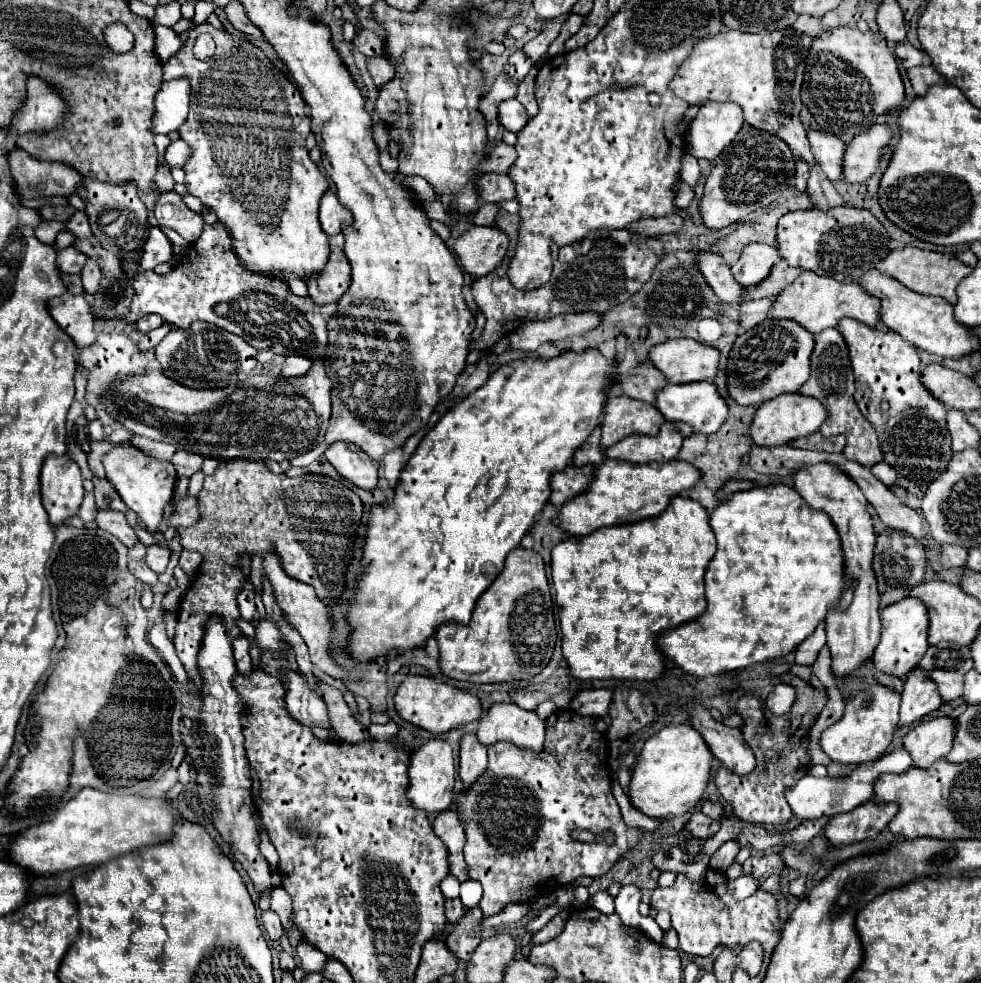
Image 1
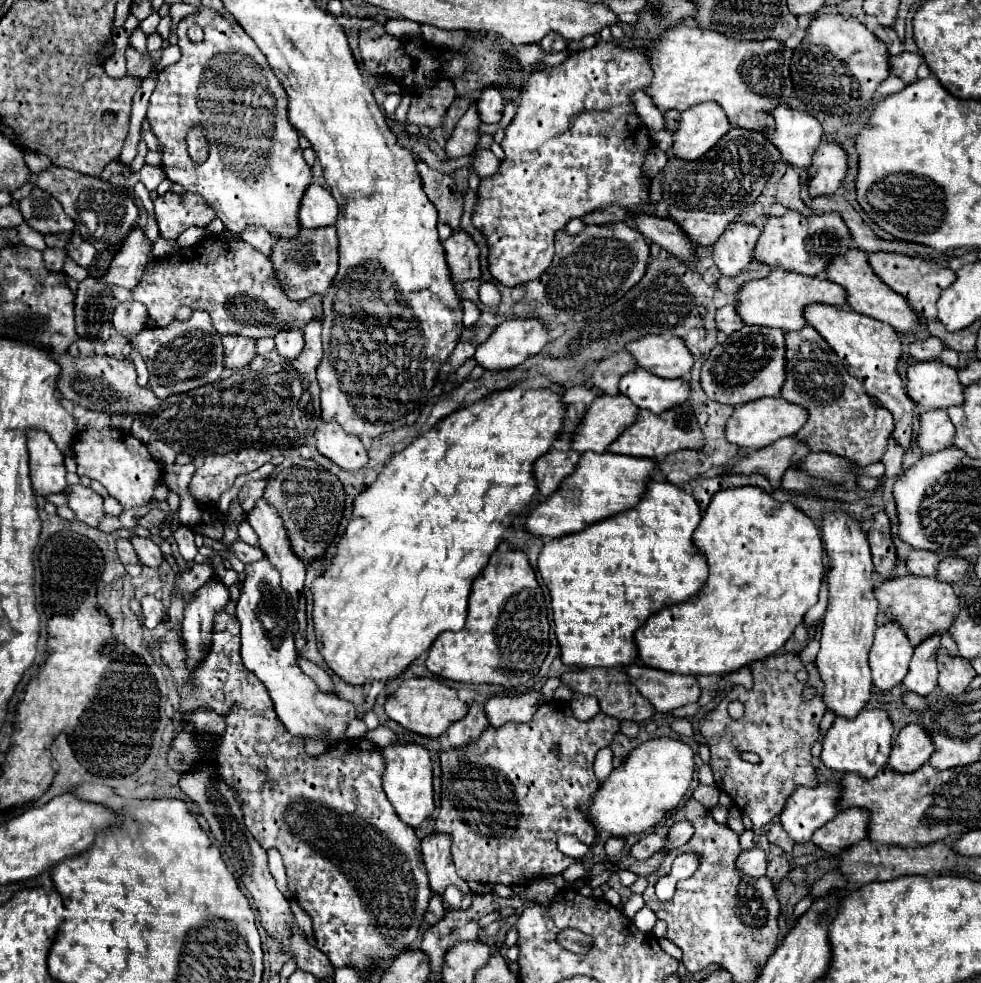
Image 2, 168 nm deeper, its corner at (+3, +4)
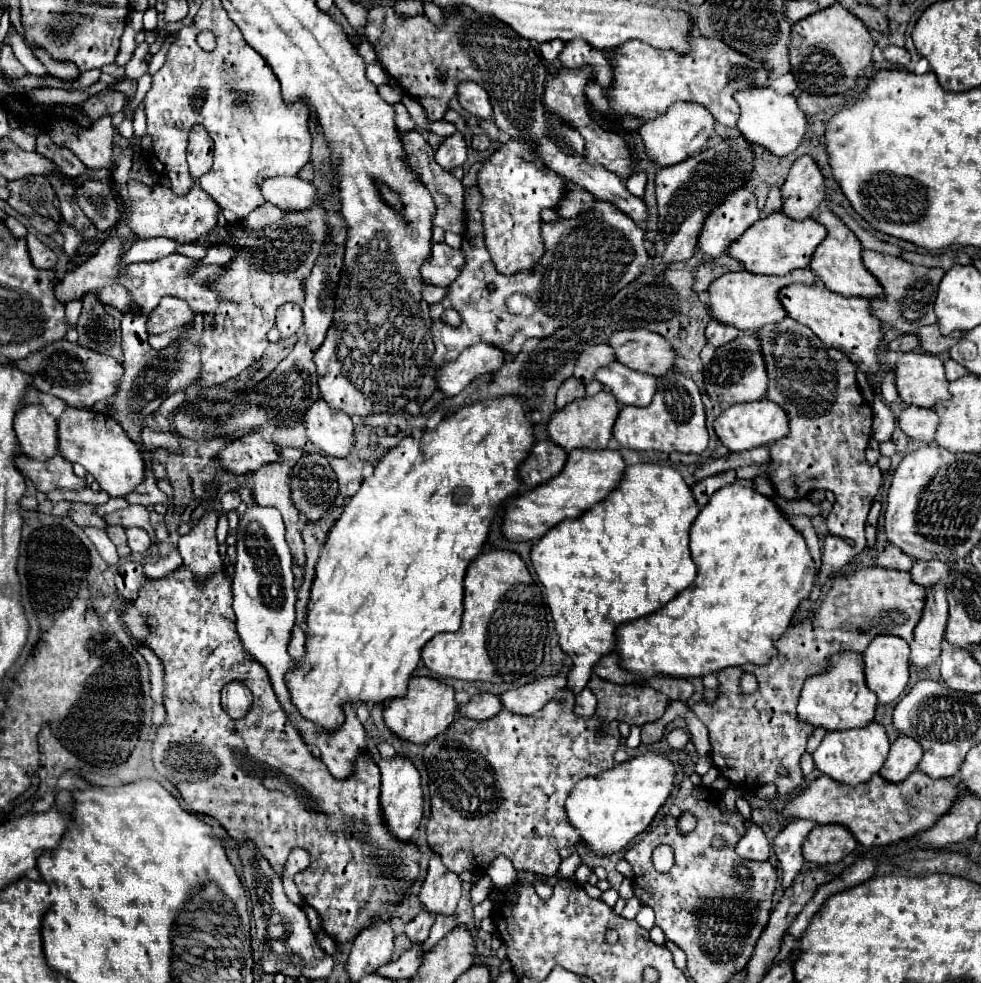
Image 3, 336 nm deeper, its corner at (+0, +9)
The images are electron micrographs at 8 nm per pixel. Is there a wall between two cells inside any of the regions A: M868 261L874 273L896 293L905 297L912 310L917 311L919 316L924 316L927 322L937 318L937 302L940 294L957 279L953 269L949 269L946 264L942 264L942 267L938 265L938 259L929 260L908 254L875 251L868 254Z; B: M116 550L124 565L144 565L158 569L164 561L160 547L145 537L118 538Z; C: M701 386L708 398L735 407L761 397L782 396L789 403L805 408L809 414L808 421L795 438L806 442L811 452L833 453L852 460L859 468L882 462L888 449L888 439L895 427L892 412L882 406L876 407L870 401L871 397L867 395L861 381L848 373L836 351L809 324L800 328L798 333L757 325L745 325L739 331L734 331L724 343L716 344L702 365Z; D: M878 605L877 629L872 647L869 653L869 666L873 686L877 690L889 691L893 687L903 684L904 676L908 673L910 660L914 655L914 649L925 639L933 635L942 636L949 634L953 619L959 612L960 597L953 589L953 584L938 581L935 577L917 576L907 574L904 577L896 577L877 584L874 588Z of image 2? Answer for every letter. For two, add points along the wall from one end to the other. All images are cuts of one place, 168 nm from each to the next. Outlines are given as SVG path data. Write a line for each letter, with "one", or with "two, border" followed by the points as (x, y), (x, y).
A: one
B: two, border (130, 538), (129, 541), (135, 555), (142, 565)
C: two, border (785, 332), (786, 378), (780, 388), (781, 395)
D: two, border (877, 626), (885, 620), (894, 618), (904, 629), (909, 642), (914, 648)

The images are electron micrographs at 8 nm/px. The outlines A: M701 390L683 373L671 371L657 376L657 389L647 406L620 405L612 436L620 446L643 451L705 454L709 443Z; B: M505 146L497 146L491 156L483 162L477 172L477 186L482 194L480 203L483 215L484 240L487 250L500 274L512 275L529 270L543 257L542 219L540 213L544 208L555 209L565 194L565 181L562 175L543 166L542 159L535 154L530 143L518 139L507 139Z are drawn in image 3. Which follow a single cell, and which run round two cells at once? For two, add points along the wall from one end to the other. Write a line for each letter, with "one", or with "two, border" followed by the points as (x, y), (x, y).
A: one
B: one

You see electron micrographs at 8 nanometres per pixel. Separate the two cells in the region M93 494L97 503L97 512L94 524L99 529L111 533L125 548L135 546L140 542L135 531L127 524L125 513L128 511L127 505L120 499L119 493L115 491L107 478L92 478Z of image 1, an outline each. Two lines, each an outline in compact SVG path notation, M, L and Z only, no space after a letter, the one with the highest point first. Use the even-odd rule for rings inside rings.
M94 476L92 482L95 485L93 494L97 508L107 508L113 511L120 511L123 514L128 511L127 505L120 499L119 493L115 491L111 483L108 483L107 478L100 479Z
M97 508L94 524L99 529L111 533L125 548L135 546L140 542L135 531L127 524L126 516L120 511L113 511L107 508Z

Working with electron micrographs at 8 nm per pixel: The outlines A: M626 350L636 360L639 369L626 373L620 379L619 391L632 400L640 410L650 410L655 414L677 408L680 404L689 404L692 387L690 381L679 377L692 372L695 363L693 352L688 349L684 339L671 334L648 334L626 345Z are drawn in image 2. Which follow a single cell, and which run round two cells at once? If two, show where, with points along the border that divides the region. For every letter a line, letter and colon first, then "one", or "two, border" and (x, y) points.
A: two, border (639, 368), (641, 367), (663, 378), (678, 378)

